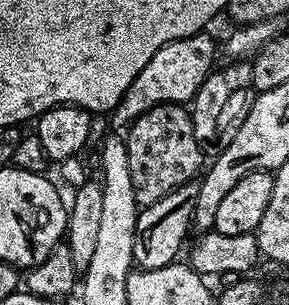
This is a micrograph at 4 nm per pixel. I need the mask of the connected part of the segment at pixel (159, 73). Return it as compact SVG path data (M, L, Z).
M206 30L191 34L189 37L179 38L177 41L170 42L169 45L162 46L149 59L144 69L133 79L132 85L123 95L122 99L110 112L112 127L108 127L108 116L103 113L92 114L89 123L89 136L86 141L86 148L98 148L111 128L121 131L130 126L138 116L144 115L149 109L161 103L188 104L195 98L196 91L200 84L204 82L207 75L214 68L215 62L215 43Z

